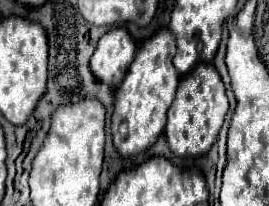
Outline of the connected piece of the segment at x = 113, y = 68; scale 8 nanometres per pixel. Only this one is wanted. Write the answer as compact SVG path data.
M114 27L100 37L92 55L92 73L106 85L118 87L134 61L136 43L124 27Z

